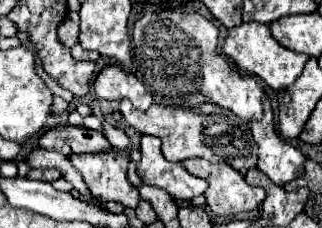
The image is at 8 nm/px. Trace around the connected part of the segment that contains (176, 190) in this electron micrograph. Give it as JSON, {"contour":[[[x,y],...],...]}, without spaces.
{"contour":[[[142,136],[142,160],[138,162],[138,176],[142,178],[142,182],[166,190],[174,200],[192,200],[194,196],[204,194],[204,190],[208,188],[206,180],[186,172],[182,164],[168,162],[162,156],[160,144],[162,142],[154,136]]]}

